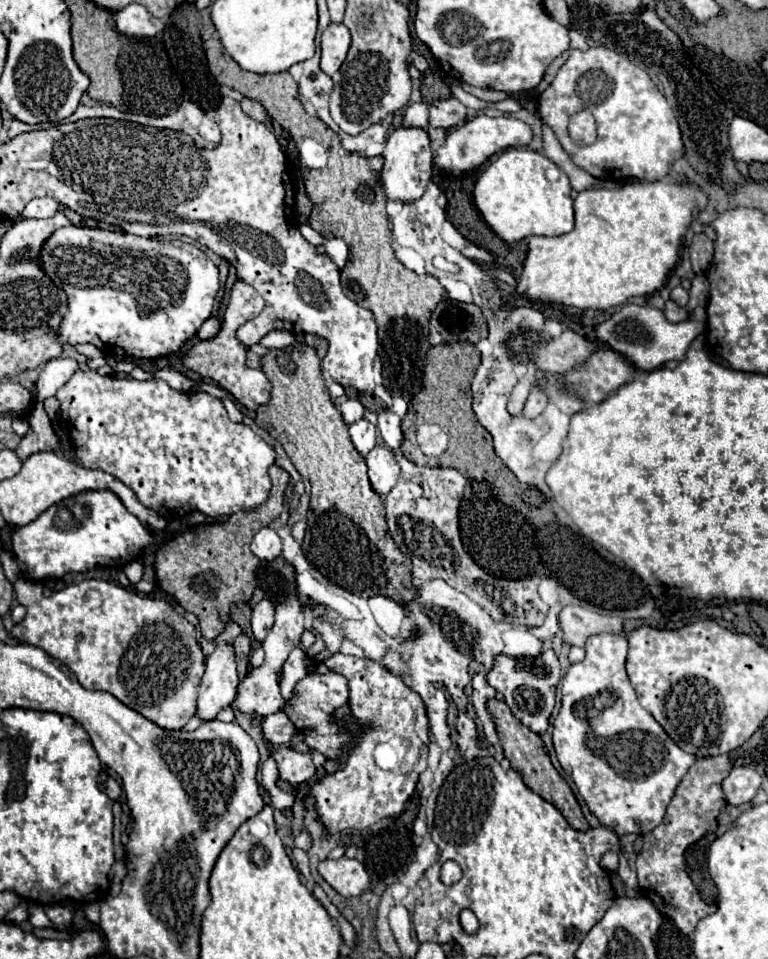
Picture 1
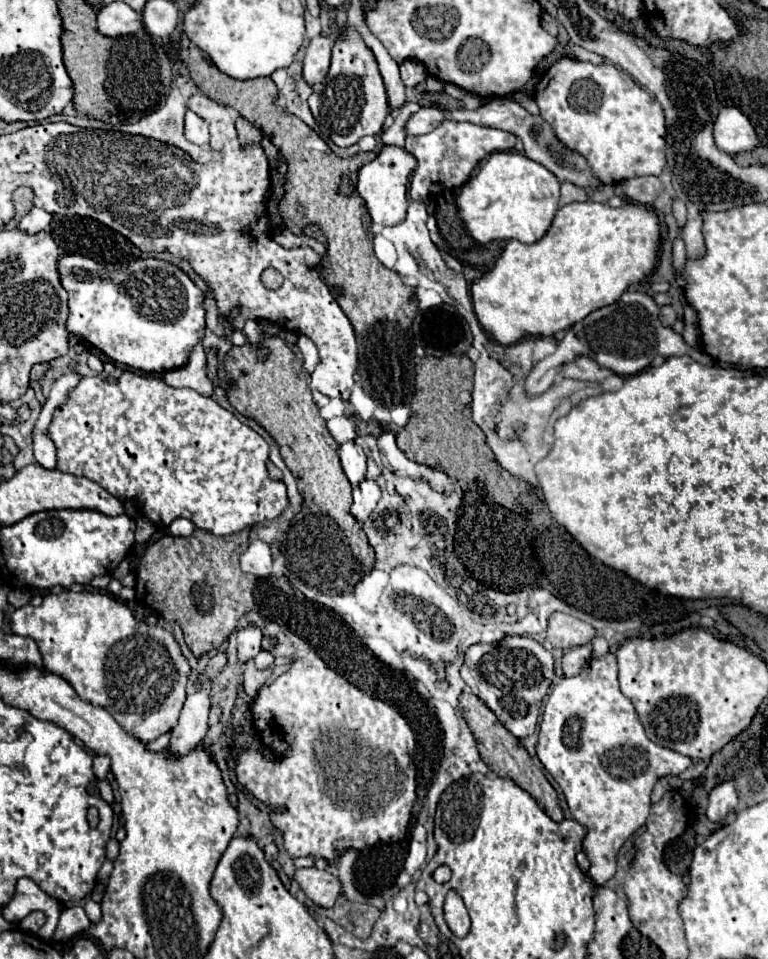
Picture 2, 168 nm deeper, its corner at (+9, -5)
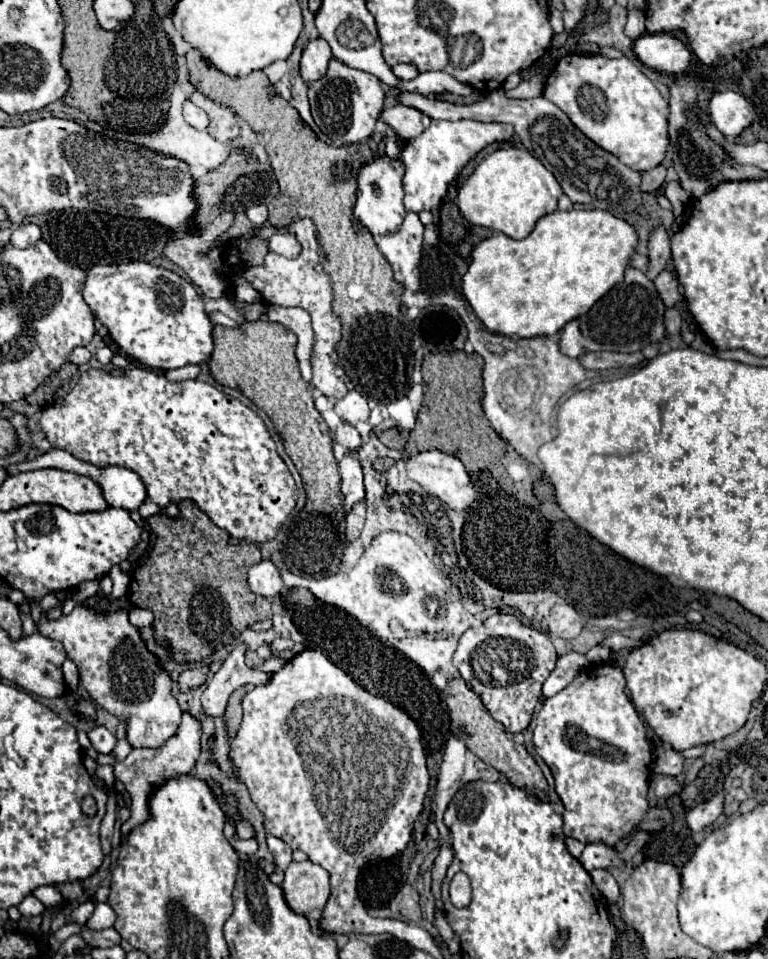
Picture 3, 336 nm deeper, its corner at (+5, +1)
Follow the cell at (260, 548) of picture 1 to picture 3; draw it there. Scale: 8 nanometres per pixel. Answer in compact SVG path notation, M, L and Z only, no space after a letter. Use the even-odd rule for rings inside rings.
M261 560L259 564L253 564L249 568L249 588L265 598L277 596L283 588L283 580L279 576L277 566L271 560Z

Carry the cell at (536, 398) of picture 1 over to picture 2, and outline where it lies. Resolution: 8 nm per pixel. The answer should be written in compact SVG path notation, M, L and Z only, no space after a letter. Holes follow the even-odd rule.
M625 290L619 300L591 312L587 318L583 318L581 322L573 324L567 330L565 338L559 342L557 352L543 358L541 362L537 362L535 368L531 370L531 374L527 376L527 382L525 382L527 394L537 396L543 390L547 390L553 384L555 376L559 374L561 366L571 362L573 358L583 356L583 354L593 358L601 366L621 374L621 376L631 376L631 374L641 372L655 356L683 356L683 354L687 354L700 364L716 364L711 356L687 346L683 336L679 336L671 328L665 328L659 322L657 304L649 294L637 292L637 290Z

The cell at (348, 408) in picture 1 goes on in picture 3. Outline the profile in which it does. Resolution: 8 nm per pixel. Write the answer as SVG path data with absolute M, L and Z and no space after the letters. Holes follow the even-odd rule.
M341 420L339 426L335 428L335 442L339 442L341 446L349 448L349 450L357 450L361 446L361 438L359 432L355 430L355 426L351 426L349 422Z

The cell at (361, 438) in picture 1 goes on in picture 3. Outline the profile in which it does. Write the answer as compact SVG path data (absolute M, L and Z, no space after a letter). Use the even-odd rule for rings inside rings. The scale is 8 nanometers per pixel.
M345 452L339 460L339 474L341 474L341 492L345 494L343 506L349 512L363 496L363 468L359 462L359 456L353 452Z

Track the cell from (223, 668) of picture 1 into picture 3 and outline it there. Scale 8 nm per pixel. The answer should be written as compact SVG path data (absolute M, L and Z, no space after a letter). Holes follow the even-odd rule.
M183 712L179 730L175 736L171 736L161 748L133 748L131 754L115 764L115 778L121 780L133 800L131 806L131 818L121 826L121 834L123 840L127 836L127 832L131 828L135 828L135 824L141 824L143 820L147 820L149 812L147 812L147 796L151 794L151 788L163 784L163 780L171 778L171 776L179 776L179 774L187 774L193 770L197 758L201 752L201 724L195 716L191 716L189 712Z

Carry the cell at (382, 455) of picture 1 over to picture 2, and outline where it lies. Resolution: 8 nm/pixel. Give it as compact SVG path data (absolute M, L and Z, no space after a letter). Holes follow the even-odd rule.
M363 480L355 490L353 490L353 506L351 506L351 514L355 516L355 520L359 524L363 524L371 512L375 510L377 502L381 498L381 490L373 480Z

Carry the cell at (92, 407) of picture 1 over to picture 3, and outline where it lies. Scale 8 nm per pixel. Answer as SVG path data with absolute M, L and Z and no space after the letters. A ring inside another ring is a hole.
M91 368L79 374L75 388L59 404L43 408L41 428L51 446L63 448L79 460L97 468L119 466L133 470L147 490L147 500L139 508L143 518L163 512L171 502L191 500L233 538L267 542L283 526L297 502L295 480L277 454L261 416L201 380L169 382L163 374L145 368L125 370L123 376L111 376Z

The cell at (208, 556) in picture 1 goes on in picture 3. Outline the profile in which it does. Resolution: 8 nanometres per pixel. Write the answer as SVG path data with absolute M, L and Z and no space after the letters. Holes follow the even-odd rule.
M193 502L179 504L181 516L171 520L167 516L151 516L147 522L157 536L157 542L147 558L147 562L133 574L129 598L135 606L147 608L155 614L155 636L165 640L177 662L199 662L209 658L215 650L229 646L237 636L251 624L271 618L271 602L265 596L251 592L247 584L247 570L251 564L261 560L261 552L255 544L231 544L227 530L215 526L203 512L195 508Z

